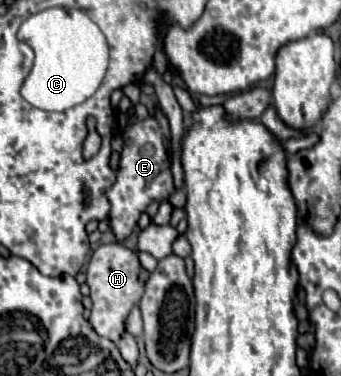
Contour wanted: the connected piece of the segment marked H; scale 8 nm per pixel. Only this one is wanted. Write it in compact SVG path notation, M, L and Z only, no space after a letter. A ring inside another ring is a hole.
M120 242L98 246L88 262L88 270L86 270L88 280L86 282L90 286L90 298L92 298L90 324L94 326L94 330L100 336L110 338L112 342L118 342L118 338L124 332L126 316L130 314L132 306L136 306L144 294L144 284L140 282L138 272L140 272L138 254L134 254Z

